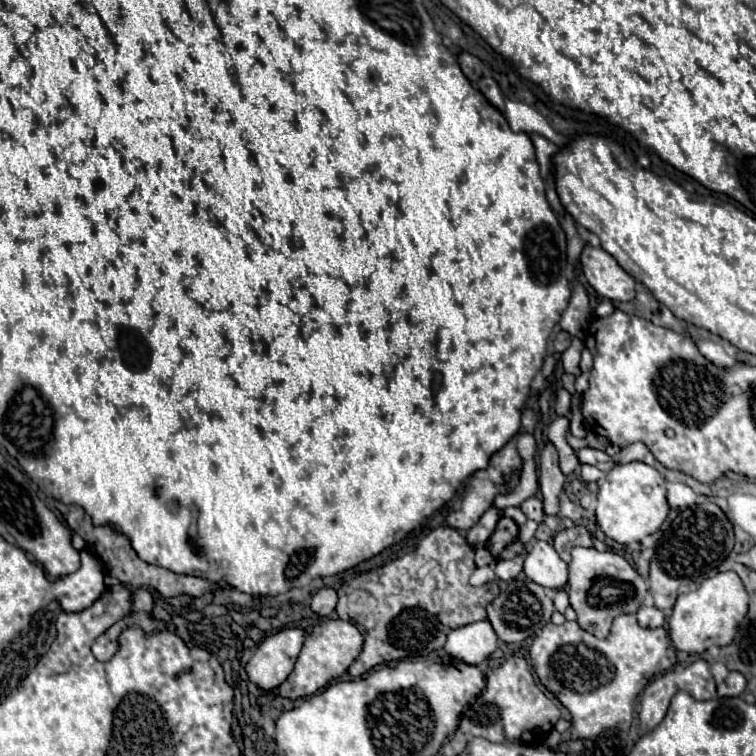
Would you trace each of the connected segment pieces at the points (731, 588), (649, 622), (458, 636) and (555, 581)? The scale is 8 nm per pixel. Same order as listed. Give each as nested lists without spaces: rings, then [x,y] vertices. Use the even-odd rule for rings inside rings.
[[[719,572],[707,578],[697,590],[679,594],[673,614],[669,616],[669,636],[677,650],[689,654],[701,654],[709,646],[727,646],[737,634],[739,622],[745,618],[749,606],[749,594],[735,572]]]
[[[641,606],[635,616],[637,616],[639,626],[643,628],[657,628],[665,624],[665,614],[655,606]]]
[[[487,620],[451,630],[445,642],[445,652],[467,664],[481,664],[495,650],[497,634],[493,632],[493,626]]]
[[[535,542],[523,560],[523,572],[533,582],[561,590],[567,586],[567,564],[559,558],[555,548],[549,542]]]

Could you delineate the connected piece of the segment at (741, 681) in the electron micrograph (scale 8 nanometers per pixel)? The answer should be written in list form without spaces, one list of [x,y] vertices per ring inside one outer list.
[[[731,672],[729,678],[717,686],[719,696],[741,696],[745,690],[745,676],[741,672]]]

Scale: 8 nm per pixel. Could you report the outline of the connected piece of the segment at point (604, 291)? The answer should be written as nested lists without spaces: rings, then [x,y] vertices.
[[[587,244],[581,254],[581,268],[587,282],[599,296],[605,296],[613,302],[635,300],[635,278],[629,276],[603,248],[593,248]]]

